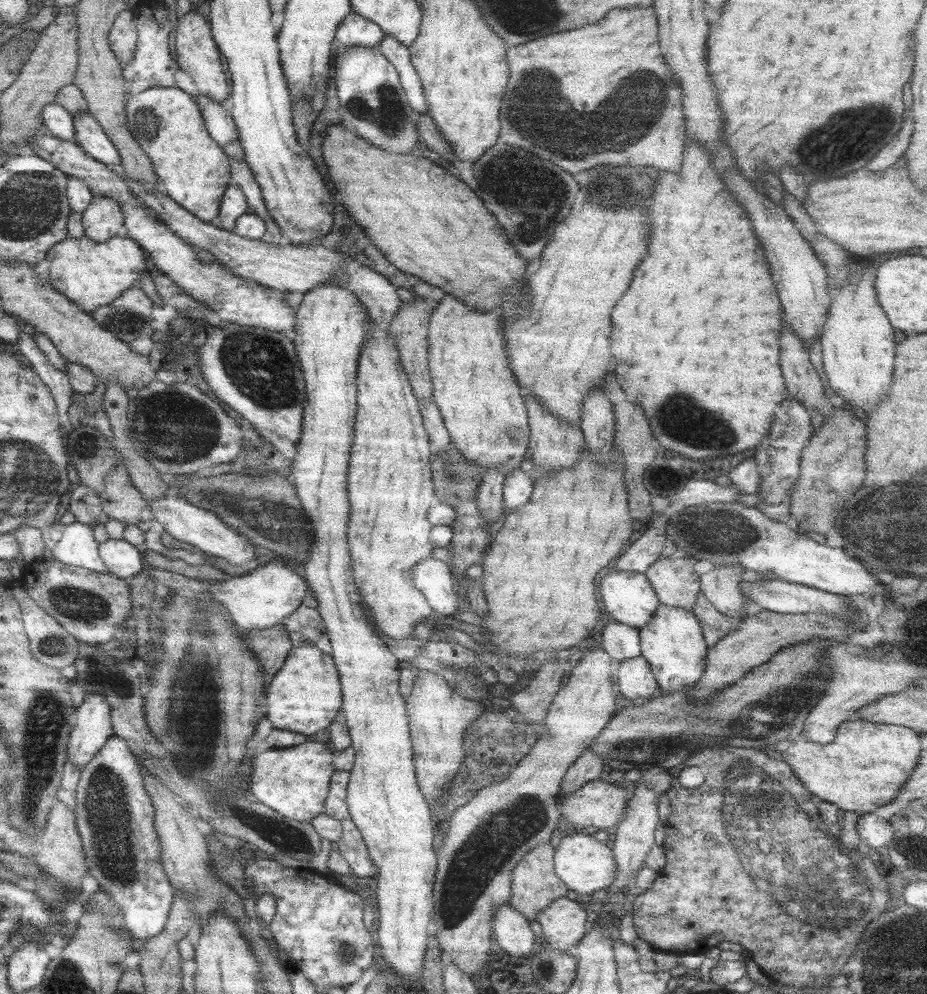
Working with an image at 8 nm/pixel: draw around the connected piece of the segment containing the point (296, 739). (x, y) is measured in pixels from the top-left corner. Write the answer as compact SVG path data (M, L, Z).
M315 646L293 648L265 688L263 708L267 708L265 718L271 722L271 734L265 738L265 742L271 746L271 750L295 748L307 742L333 722L341 702L341 682L333 658L319 652Z

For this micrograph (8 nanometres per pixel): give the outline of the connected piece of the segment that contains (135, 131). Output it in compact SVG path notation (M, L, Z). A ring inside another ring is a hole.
M177 86L147 88L127 96L125 118L131 136L153 164L157 188L189 214L209 224L219 214L219 202L231 184L231 166L223 148L209 138L195 96L181 92Z

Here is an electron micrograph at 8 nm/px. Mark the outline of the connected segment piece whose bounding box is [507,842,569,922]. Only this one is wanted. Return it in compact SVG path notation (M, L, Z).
M549 842L531 848L511 872L511 898L507 904L513 908L513 912L525 916L527 922L535 922L539 912L543 912L543 908L547 908L555 900L565 898L569 890L565 884L561 884L561 880L553 872L553 850L555 848L551 848Z

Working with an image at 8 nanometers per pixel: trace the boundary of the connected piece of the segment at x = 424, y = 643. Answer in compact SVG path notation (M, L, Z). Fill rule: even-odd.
M419 622L417 628L413 630L413 638L415 638L415 642L421 642L419 644L421 650L413 650L411 660L407 660L399 668L399 692L403 698L407 698L411 694L413 684L415 684L415 676L417 676L417 668L413 666L415 658L447 660L449 666L471 664L465 648L461 648L459 644L445 644L445 642L435 640L435 630L431 628L431 622Z

